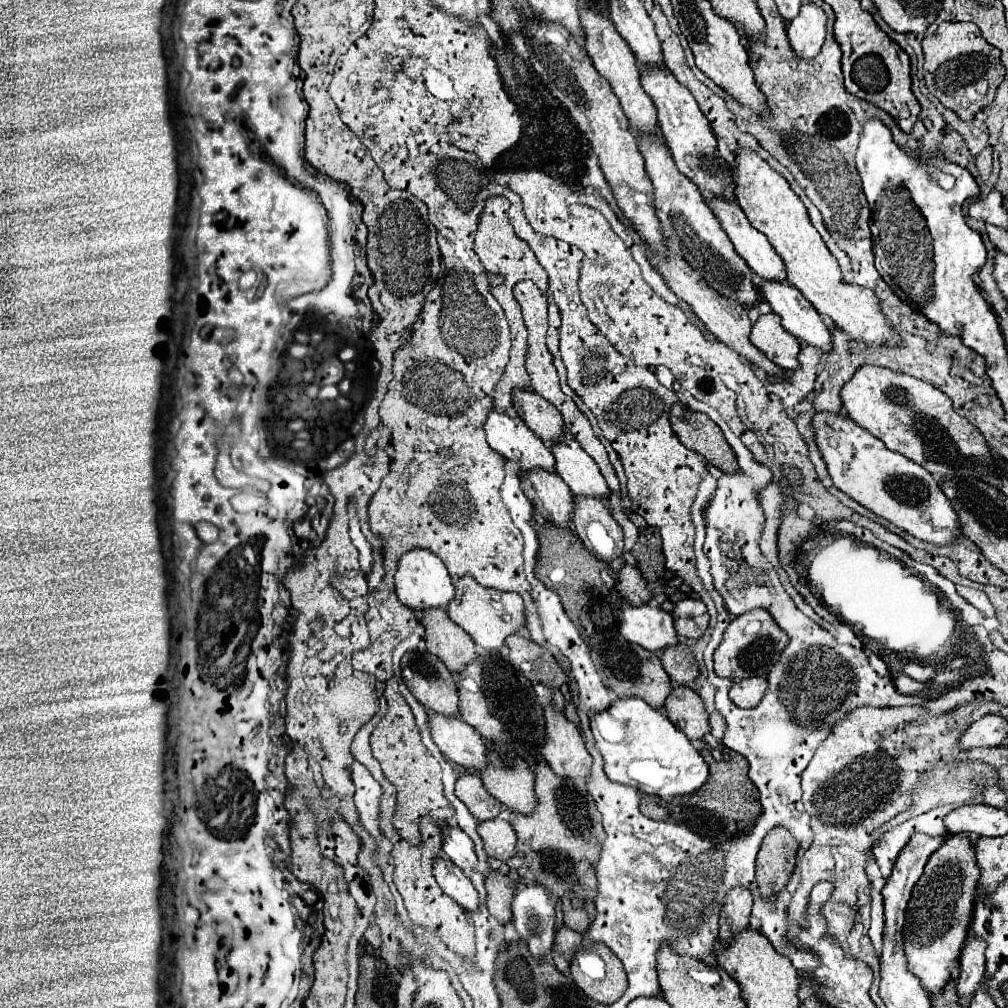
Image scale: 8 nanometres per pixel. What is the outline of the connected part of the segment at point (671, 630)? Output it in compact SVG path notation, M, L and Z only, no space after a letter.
M625 606L621 612L619 632L633 644L659 654L665 648L679 644L673 616L665 610L645 606Z

